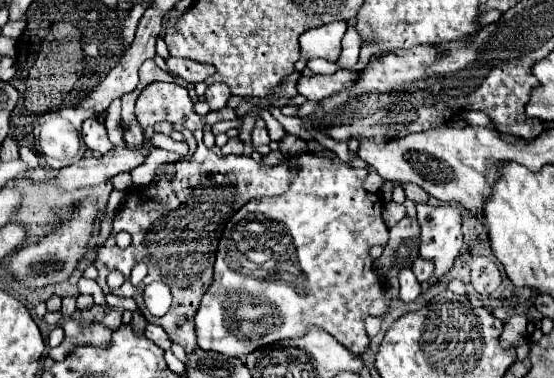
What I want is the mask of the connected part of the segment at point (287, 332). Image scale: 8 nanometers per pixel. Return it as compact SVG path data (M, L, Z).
M303 152L293 158L297 158L297 168L293 170L289 190L275 198L247 202L231 216L223 230L217 248L215 278L195 316L197 342L203 350L243 356L259 346L295 338L307 326L317 326L351 352L361 354L369 346L363 318L369 314L383 316L387 312L389 298L367 254L371 246L387 242L387 226L381 218L383 200L363 188L367 168L353 168L339 158L317 156L313 152Z

